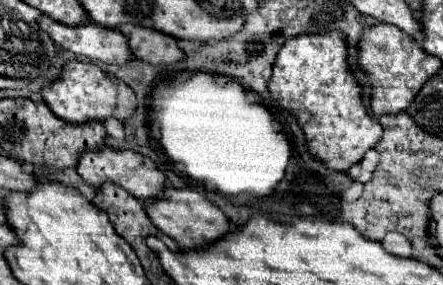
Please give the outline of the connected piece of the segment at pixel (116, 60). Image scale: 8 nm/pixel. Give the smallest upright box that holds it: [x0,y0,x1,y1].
[40,17,132,67]

